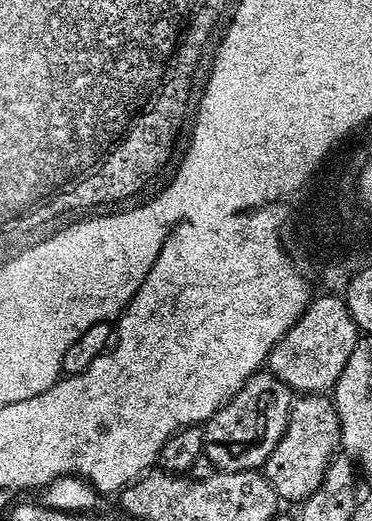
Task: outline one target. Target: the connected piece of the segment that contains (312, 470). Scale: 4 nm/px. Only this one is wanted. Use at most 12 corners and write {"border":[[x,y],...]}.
{"border":[[334,401],[293,403],[265,477],[302,503],[340,449]]}

